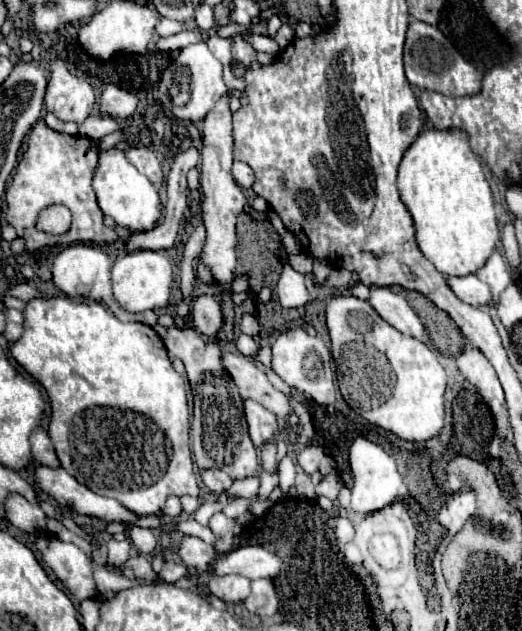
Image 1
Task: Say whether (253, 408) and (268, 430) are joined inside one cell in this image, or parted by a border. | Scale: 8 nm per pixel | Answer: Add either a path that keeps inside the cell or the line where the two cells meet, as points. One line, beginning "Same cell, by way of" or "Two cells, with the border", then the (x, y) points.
Same cell, by way of (273, 424)

